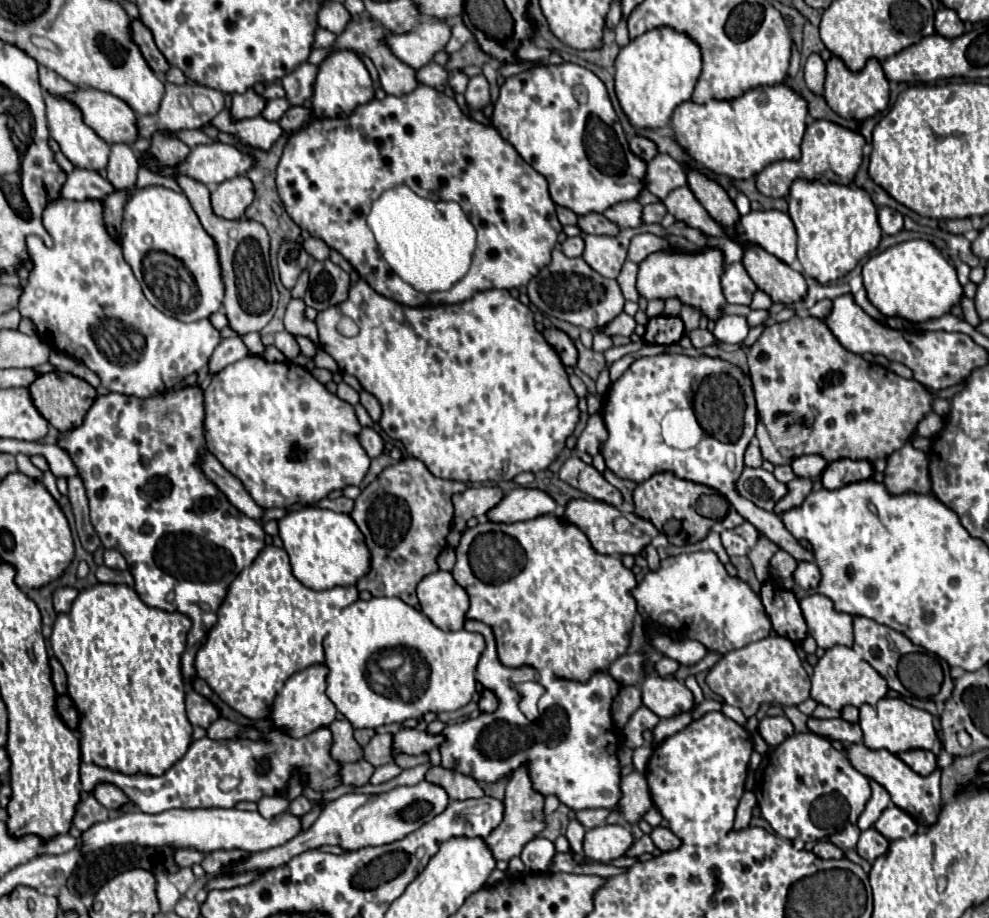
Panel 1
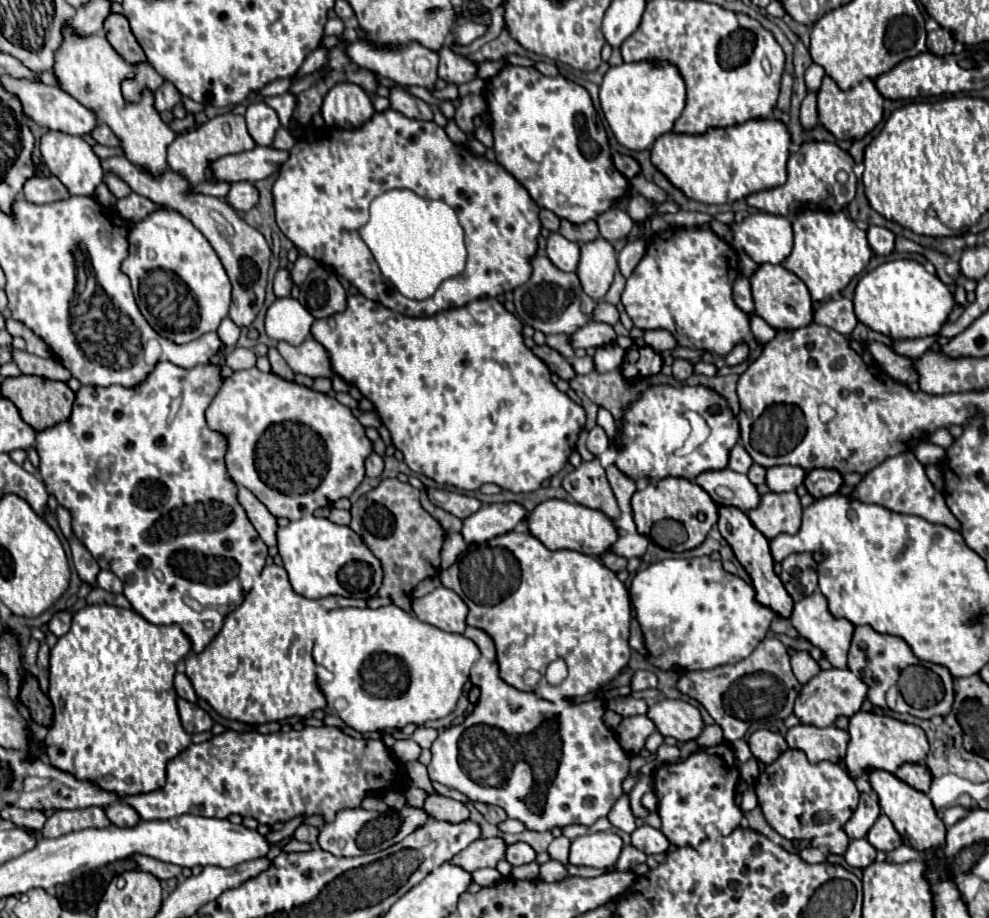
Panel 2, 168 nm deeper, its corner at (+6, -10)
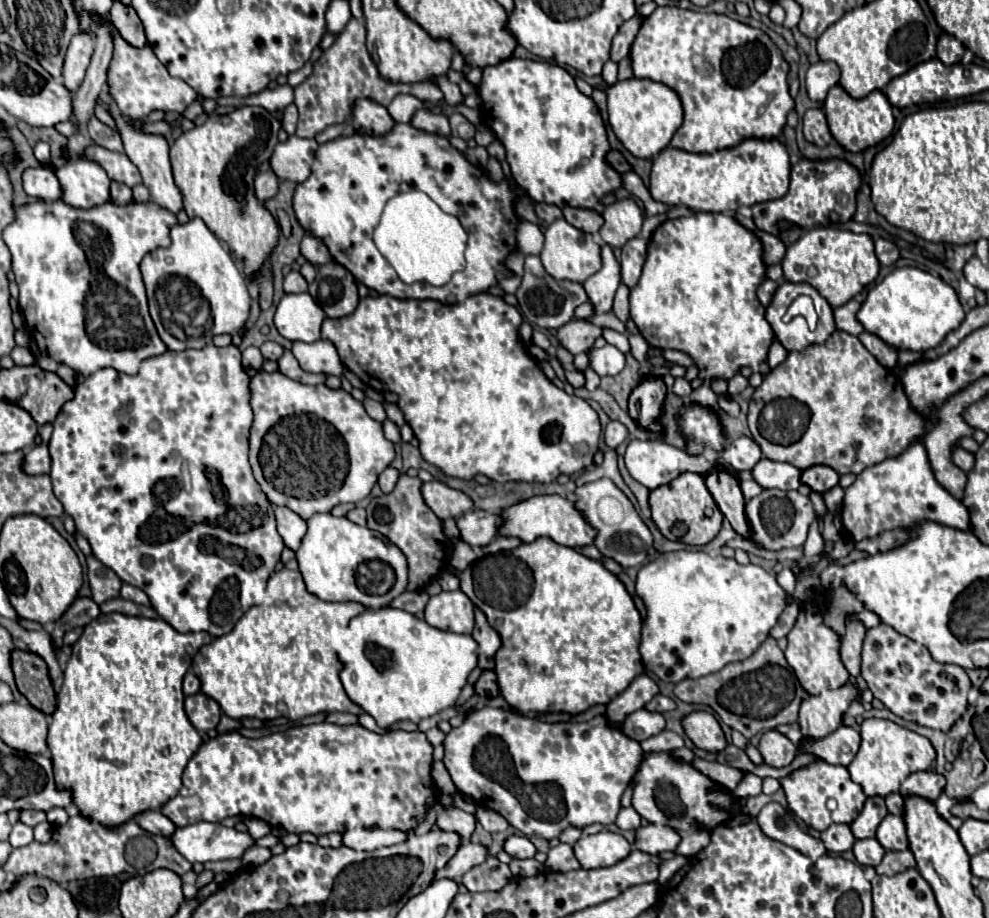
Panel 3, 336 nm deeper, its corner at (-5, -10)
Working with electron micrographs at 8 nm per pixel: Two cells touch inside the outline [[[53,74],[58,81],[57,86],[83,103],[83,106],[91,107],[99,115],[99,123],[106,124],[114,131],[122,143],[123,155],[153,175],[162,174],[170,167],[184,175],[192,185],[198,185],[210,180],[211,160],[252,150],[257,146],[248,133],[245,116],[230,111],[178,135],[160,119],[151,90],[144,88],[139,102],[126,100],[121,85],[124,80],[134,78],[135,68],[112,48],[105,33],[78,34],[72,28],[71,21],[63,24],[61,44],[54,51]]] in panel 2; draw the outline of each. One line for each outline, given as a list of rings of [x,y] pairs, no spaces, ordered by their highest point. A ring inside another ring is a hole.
[[[65,21],[60,47],[54,51],[53,74],[64,92],[76,98],[83,106],[91,107],[104,123],[114,131],[122,143],[124,156],[133,164],[153,175],[167,171],[167,149],[178,134],[162,122],[155,107],[154,94],[148,88],[141,91],[139,102],[129,102],[124,97],[121,85],[124,80],[135,76],[135,68],[112,48],[105,33],[83,35],[72,28],[71,21]]]
[[[229,111],[225,114],[220,114],[220,116],[215,116],[215,118],[208,120],[200,127],[195,127],[193,130],[179,134],[176,140],[168,146],[167,164],[178,174],[184,175],[192,185],[198,185],[210,180],[209,162],[211,160],[216,160],[229,154],[252,150],[256,146],[254,139],[248,133],[245,116],[232,114]]]

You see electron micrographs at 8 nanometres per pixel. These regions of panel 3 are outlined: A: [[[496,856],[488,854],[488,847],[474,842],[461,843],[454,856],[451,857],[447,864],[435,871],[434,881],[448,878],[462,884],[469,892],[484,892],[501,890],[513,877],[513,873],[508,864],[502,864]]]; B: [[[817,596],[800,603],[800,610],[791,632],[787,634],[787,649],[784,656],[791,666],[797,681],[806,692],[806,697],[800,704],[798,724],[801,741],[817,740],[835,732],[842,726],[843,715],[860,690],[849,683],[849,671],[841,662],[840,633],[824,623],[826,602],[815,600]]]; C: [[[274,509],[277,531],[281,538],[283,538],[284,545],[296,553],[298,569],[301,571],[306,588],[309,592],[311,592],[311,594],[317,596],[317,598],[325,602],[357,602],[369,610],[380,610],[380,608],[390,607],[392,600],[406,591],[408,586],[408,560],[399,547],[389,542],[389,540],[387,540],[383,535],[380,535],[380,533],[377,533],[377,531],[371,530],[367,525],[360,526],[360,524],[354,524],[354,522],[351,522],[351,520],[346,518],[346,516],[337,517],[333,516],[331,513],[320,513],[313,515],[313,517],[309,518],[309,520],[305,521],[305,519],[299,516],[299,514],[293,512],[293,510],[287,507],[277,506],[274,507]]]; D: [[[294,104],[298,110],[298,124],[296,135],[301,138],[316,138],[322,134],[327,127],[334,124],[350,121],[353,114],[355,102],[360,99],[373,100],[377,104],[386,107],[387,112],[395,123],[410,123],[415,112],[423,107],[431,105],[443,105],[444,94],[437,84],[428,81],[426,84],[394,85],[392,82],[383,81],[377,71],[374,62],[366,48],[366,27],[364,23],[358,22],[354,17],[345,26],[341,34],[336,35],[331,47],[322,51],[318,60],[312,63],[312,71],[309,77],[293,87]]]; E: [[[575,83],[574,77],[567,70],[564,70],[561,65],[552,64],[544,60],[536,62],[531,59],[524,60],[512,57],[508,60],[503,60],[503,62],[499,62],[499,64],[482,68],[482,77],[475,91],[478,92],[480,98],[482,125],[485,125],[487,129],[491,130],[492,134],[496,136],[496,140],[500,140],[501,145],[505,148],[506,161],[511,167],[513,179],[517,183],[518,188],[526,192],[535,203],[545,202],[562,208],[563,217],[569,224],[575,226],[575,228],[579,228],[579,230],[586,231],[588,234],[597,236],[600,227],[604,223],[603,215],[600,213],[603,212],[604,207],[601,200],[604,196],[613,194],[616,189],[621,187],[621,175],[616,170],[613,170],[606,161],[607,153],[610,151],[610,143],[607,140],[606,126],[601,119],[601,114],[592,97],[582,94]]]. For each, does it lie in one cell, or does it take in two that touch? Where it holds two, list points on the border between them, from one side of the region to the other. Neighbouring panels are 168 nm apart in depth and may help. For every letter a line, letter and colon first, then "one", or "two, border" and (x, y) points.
A: two, border (490, 855), (473, 865), (461, 877), (461, 881)
B: two, border (848, 683), (834, 689), (823, 690), (817, 694), (806, 695)
C: two, border (306, 520), (307, 529), (296, 552)
D: two, border (427, 105), (418, 97), (410, 93), (401, 92), (386, 107)
E: two, border (561, 207), (567, 204), (586, 209), (595, 209), (599, 213)

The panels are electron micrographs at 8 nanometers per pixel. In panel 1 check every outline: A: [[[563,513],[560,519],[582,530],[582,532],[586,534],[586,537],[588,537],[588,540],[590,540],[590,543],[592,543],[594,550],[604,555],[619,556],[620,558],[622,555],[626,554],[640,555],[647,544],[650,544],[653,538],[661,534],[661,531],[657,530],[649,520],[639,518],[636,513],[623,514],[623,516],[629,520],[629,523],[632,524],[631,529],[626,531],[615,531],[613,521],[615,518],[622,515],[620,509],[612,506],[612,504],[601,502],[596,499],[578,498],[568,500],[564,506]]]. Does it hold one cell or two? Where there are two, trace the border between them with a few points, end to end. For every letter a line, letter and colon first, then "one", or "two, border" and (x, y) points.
A: one

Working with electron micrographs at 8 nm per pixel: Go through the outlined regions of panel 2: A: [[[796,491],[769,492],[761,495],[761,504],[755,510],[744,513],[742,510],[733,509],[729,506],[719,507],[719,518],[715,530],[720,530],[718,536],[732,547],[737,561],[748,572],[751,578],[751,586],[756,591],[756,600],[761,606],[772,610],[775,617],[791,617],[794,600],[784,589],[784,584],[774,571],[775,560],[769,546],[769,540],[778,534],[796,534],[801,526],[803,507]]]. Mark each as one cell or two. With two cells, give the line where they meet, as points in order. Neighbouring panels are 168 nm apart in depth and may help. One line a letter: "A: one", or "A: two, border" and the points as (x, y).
A: two, border (747, 513), (749, 521), (768, 541)

